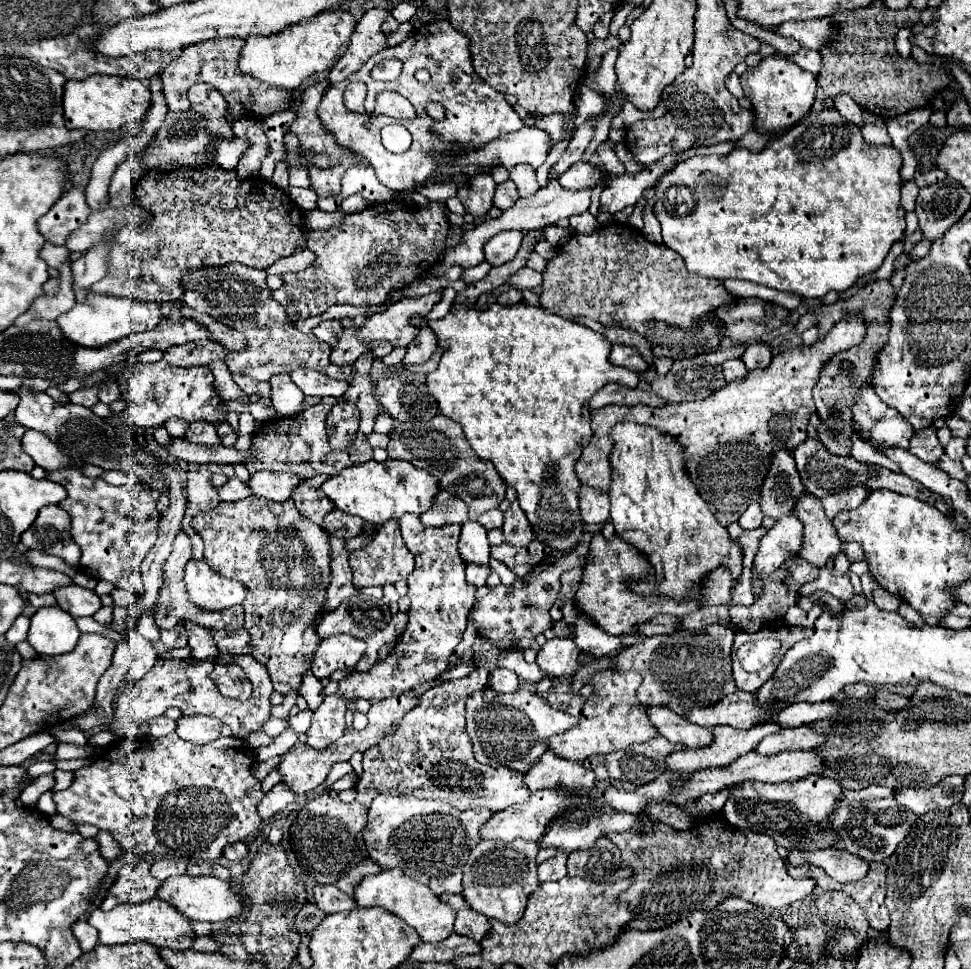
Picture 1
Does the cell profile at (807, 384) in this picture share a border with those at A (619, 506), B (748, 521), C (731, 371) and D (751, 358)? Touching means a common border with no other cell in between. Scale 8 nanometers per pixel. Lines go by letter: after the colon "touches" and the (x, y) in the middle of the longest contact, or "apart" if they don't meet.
A: touches (684, 463)
B: touches (745, 508)
C: touches (739, 379)
D: touches (762, 368)

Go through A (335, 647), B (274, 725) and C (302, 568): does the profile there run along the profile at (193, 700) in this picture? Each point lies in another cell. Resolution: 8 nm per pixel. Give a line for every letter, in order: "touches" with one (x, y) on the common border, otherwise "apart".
A: apart
B: touches (265, 722)
C: touches (265, 667)

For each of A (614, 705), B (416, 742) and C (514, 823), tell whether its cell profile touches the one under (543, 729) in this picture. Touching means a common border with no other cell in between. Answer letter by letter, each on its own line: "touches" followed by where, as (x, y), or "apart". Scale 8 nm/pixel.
A: touches (563, 711)
B: touches (471, 742)
C: apart

